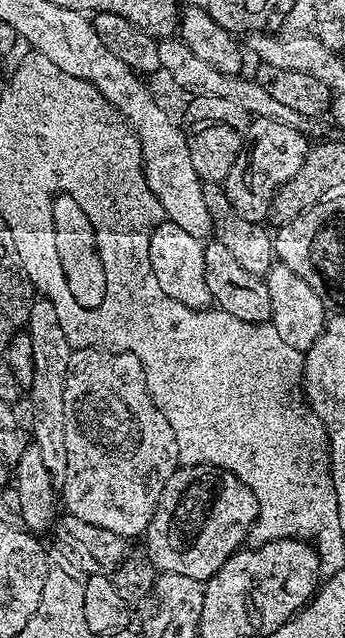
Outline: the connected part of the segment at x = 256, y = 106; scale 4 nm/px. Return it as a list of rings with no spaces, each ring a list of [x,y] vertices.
[[[180,38],[165,39],[159,41],[157,51],[163,69],[167,75],[176,82],[179,89],[184,89],[189,93],[224,96],[235,99],[252,116],[261,118],[275,118],[278,122],[287,123],[292,127],[304,130],[309,126],[310,120],[304,115],[292,109],[288,104],[283,104],[280,100],[269,95],[268,90],[258,83],[257,79],[244,78],[243,75],[228,74],[217,68],[211,59],[198,56],[187,41]]]

